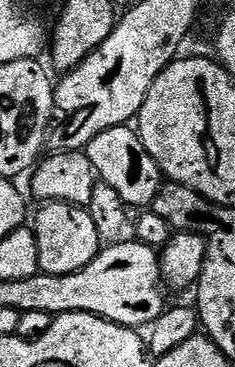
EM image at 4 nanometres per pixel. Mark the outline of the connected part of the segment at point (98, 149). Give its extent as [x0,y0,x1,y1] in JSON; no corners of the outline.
[86,126,162,210]

